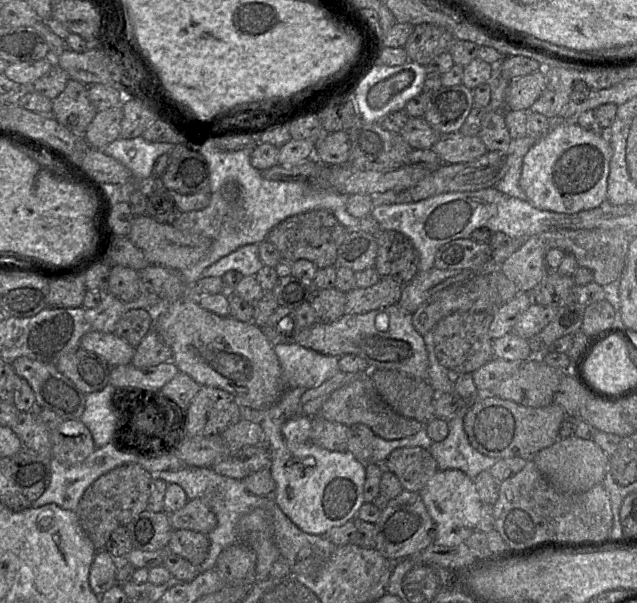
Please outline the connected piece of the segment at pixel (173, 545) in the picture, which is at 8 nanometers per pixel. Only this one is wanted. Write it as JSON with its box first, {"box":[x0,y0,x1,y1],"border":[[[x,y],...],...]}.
{"box":[168,529,210,566],"border":[[[188,529],[173,530],[168,551],[200,566],[208,556],[210,541],[207,534]]]}

